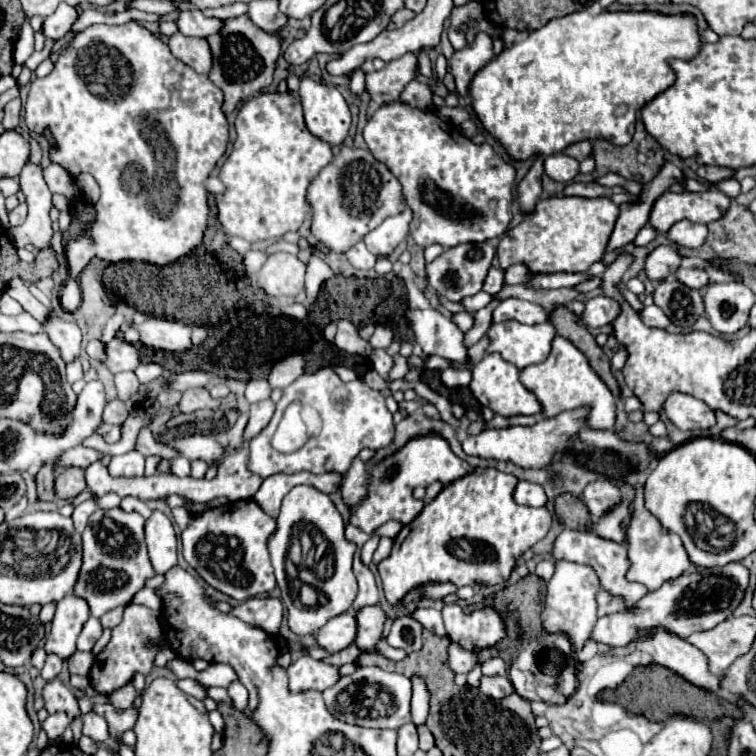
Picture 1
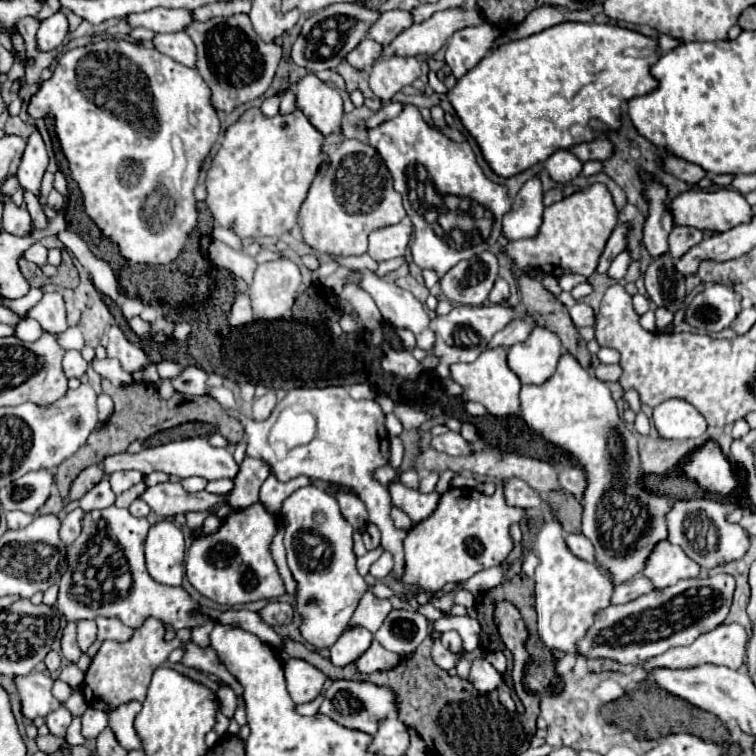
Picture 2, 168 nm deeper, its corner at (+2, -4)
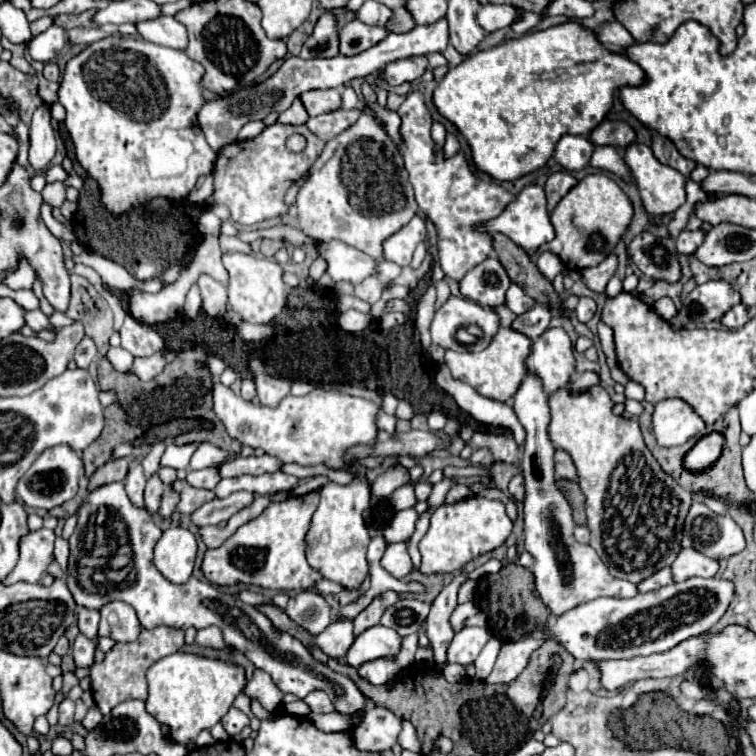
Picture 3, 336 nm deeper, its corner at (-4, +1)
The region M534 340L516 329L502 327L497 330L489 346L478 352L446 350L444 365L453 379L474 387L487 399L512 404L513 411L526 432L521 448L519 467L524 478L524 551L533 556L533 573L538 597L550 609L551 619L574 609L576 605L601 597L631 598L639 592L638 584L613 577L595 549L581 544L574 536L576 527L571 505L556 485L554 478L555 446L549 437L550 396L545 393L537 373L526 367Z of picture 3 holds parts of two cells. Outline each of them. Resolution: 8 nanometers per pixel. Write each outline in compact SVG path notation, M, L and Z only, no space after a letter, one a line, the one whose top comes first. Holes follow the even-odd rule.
M500 326L489 346L483 351L458 352L446 350L444 365L449 368L453 379L474 387L483 397L511 403L513 394L516 393L521 381L527 376L528 367L526 367L526 362L533 343L534 340L520 333L520 331L510 326Z
M528 370L527 376L513 394L511 404L519 422L526 432L521 448L519 467L524 478L524 551L533 556L533 573L538 597L550 609L551 619L574 609L576 605L601 597L631 598L639 592L638 584L613 577L595 549L581 544L574 536L576 527L571 505L556 485L554 478L555 446L549 437L550 396L545 393L542 380L537 373Z

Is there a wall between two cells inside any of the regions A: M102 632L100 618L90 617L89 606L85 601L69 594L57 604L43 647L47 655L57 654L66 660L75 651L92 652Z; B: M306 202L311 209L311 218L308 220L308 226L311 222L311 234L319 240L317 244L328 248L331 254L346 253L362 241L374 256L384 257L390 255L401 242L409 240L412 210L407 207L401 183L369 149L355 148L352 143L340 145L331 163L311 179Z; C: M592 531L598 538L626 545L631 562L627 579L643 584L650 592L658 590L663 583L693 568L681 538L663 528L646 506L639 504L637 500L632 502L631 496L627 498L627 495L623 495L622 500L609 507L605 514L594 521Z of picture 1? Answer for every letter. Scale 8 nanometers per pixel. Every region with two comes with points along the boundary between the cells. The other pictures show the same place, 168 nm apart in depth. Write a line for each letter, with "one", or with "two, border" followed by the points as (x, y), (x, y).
A: two, border (90, 617), (78, 633), (75, 643), (77, 650)
B: two, border (407, 208), (386, 217), (371, 229), (362, 240)
C: two, border (632, 502), (631, 517), (626, 530), (626, 544)

